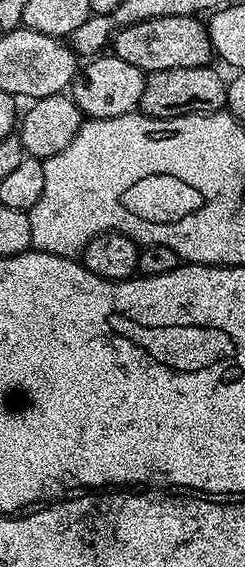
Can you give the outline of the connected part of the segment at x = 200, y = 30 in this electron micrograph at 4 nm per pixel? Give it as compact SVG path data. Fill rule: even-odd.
M163 16L141 24L123 25L116 29L110 48L115 56L122 58L122 62L138 66L145 74L158 70L211 65L214 60L207 23L196 16Z

